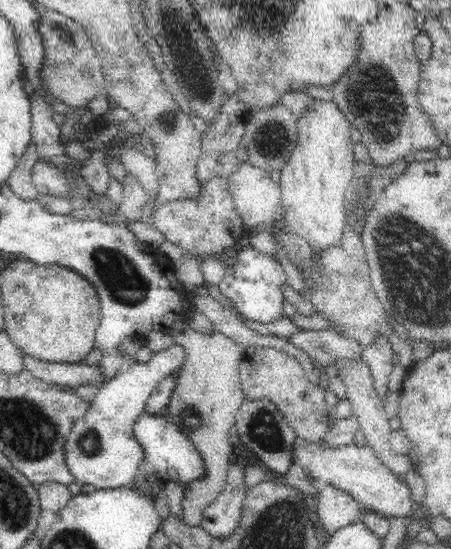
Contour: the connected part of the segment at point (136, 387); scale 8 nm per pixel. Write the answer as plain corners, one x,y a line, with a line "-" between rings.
178,344
155,353
145,364
131,363
126,372
118,371
89,403
82,418
77,419
64,445
65,465
74,481
92,489
116,489
132,485
134,476
144,464
141,446
133,435
132,423
145,411
147,399
166,375
170,375
185,362
187,353

